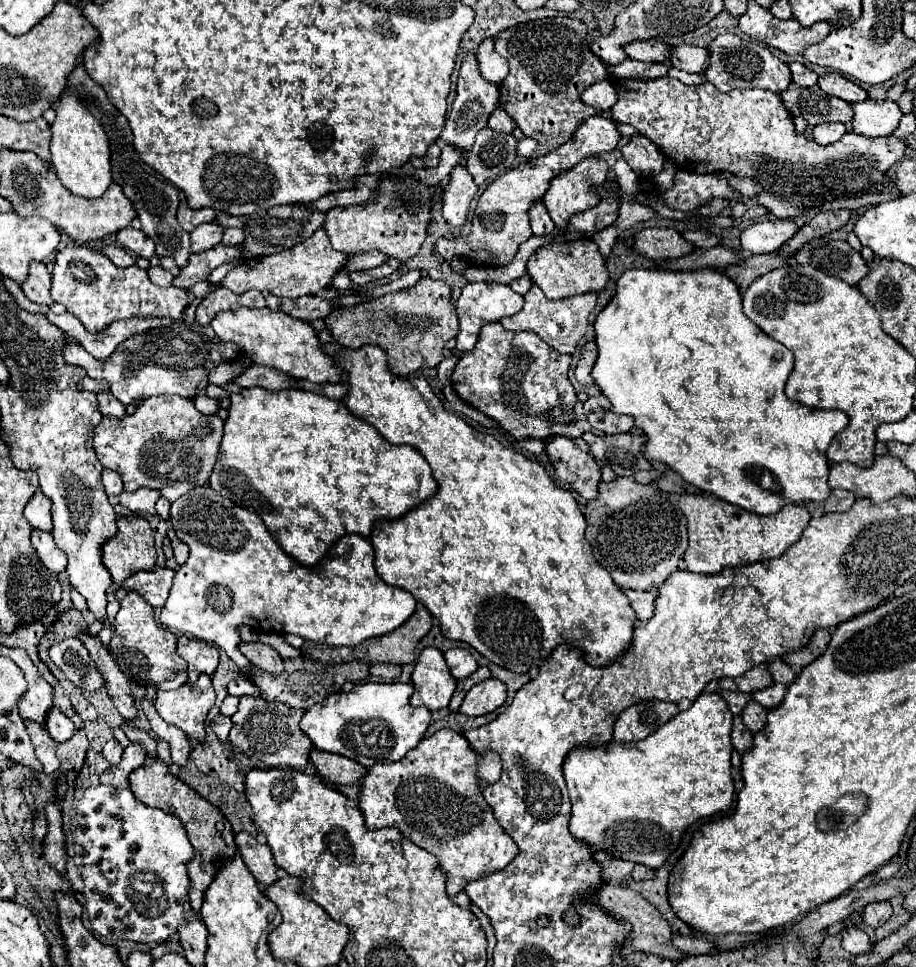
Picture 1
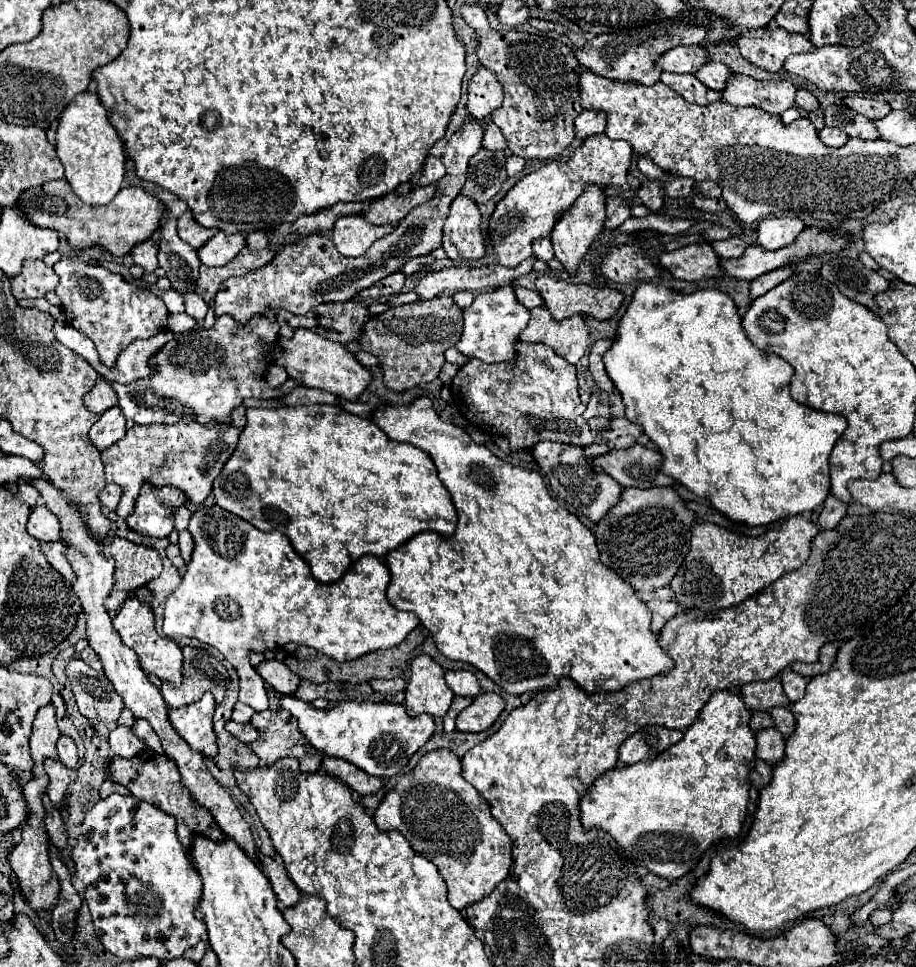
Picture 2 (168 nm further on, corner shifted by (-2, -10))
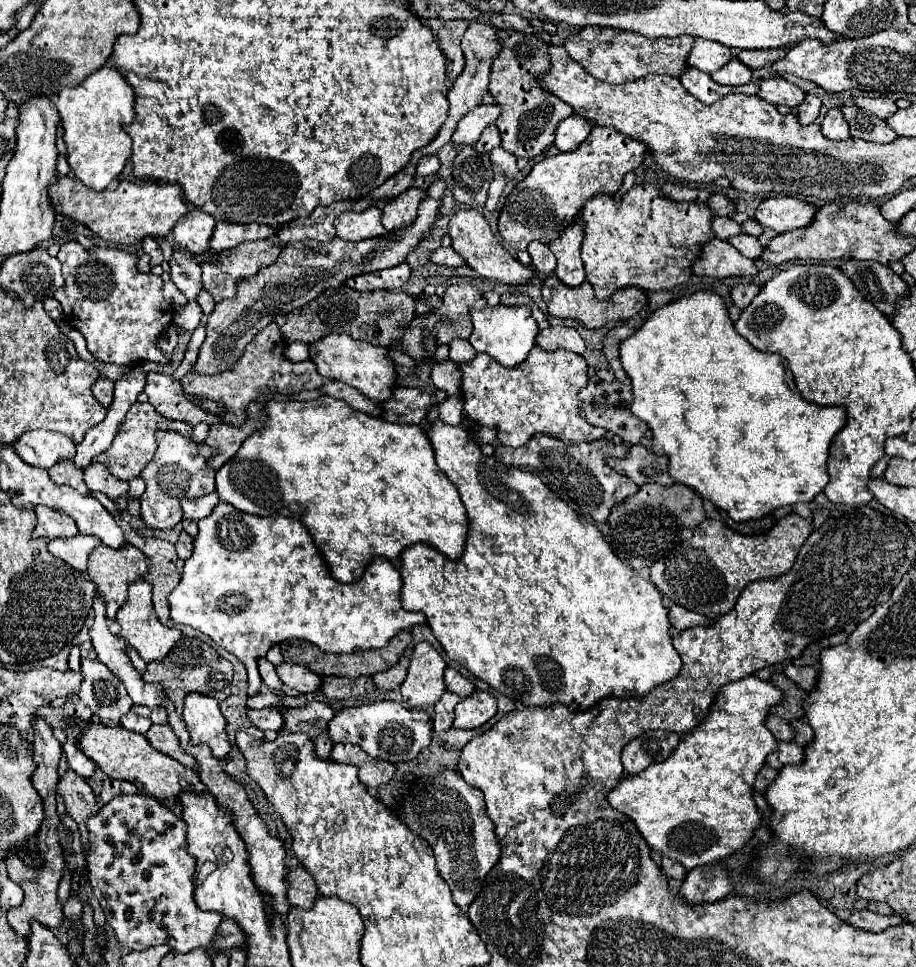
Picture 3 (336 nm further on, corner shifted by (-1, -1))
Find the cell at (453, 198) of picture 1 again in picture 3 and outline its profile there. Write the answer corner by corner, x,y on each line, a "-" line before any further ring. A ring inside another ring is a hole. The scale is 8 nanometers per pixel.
458,209
448,223
448,233
452,237
452,247
458,255
462,255
468,265
486,279
498,281
498,283
506,283
506,285
530,285
532,283
532,273
530,267
522,265
518,259
514,259
504,247
502,243
494,237
494,233
490,231
488,221
480,215
480,211
476,209

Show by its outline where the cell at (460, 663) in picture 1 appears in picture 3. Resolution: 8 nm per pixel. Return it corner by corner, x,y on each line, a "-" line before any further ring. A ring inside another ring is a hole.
446,669
444,683
446,683
446,689
448,691
458,693
460,697
468,697
468,695
474,693
474,685
466,677
462,677
456,669

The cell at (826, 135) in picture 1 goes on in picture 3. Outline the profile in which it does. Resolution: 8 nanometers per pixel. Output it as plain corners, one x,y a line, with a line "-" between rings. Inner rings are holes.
830,109
820,127
822,127
824,137
828,137
832,141
844,141
844,139
850,137
848,123
846,123
846,119
844,119
840,109

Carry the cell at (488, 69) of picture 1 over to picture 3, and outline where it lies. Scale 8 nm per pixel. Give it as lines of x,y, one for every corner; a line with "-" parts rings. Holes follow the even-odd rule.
478,105
474,111
464,115
452,135
452,143
456,151
462,151
462,147
472,145
480,139
482,131
492,125
500,115
498,105

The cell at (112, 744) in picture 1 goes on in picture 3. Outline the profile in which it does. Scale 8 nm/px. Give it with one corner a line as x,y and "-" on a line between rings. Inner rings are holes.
126,713
126,715
122,717
120,725
122,725
124,729
128,729
128,731
134,731
134,733
142,733
142,735
146,735
148,729
152,727
152,721
150,721
148,717
140,717
140,715
136,715
136,713

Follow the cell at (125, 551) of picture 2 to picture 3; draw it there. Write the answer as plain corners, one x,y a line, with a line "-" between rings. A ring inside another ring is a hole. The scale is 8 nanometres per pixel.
100,545
92,551
90,561
88,561
88,575
90,575
92,583
98,587
98,593
102,595
102,601
106,603
108,619
112,619
112,621
116,619
118,609
126,601
128,585
142,579
146,573
148,573
148,559
140,549
136,549
132,545
124,545
122,549
112,549
112,547

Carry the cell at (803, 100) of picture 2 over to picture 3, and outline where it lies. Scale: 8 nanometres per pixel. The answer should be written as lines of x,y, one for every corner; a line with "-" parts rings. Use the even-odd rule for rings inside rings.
808,95
804,103
798,107
798,121
800,125
810,125
820,113
820,99
816,95

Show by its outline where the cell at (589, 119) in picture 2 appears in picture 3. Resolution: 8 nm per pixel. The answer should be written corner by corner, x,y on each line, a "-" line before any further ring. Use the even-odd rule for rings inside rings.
570,115
568,119
560,121
560,125
556,127
556,133
554,133
554,147
562,153
568,153
568,151
574,151
590,133
594,125
588,123
586,119
578,117
578,115

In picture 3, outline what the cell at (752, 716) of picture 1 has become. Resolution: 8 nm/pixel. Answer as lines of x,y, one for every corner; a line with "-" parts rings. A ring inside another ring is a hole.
780,741
778,753
768,755
768,759
766,759
766,763
772,769
782,769
786,765
796,765
796,763
802,763
802,761
804,761
804,749
798,747
796,743
786,743
786,741

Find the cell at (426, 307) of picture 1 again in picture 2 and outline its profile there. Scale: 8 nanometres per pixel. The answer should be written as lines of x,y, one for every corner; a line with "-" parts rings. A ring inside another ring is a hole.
449,296
433,300
419,300
403,306
389,308
379,316
371,316
357,340
361,350
379,358
379,368
391,390
409,390
421,382
431,382
439,376
445,364
443,352
453,348
463,330
461,308

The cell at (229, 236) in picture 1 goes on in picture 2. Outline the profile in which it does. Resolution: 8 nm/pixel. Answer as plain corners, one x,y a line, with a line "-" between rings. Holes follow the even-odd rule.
249,232
245,236
245,242
247,242
247,248
253,248
253,250
263,250
267,246
267,238
263,232

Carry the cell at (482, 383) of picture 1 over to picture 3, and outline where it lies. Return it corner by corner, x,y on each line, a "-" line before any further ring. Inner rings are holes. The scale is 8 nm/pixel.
536,345
528,359
514,369
500,367
484,353
462,363
460,369
466,415
478,425
494,427
498,431
496,439
504,445
522,447
536,433
574,443
600,439
606,433
582,417
578,391
588,383
588,365
582,355
566,349
548,353

